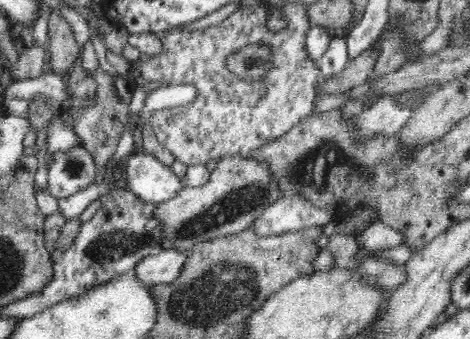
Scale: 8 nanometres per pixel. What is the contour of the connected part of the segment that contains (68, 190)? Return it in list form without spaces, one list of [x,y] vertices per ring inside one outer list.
[[[84,144],[64,153],[54,153],[46,162],[46,167],[48,190],[56,198],[68,198],[84,190],[98,176],[98,167],[94,163],[92,152]]]

